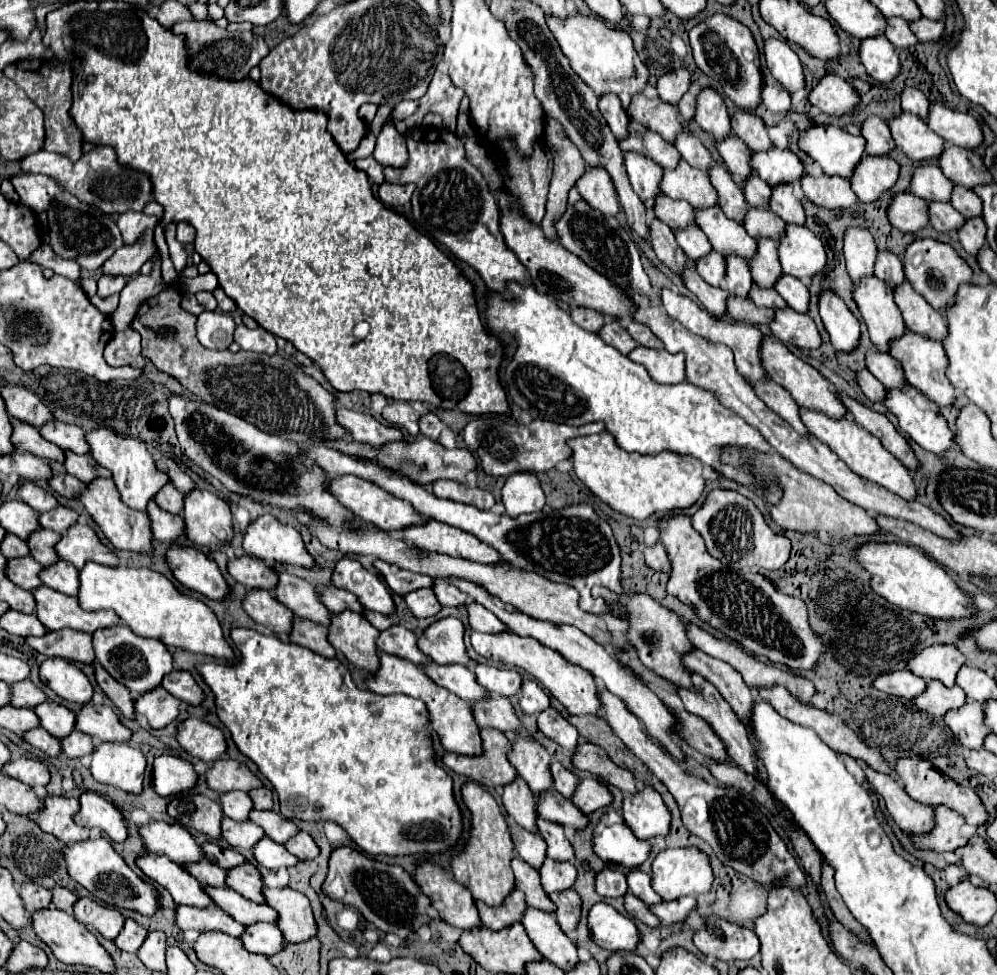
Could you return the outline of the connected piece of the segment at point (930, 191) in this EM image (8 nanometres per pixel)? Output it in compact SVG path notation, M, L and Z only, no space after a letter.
M924 163L914 169L910 191L928 203L932 201L948 201L952 191L950 179L944 177L942 169L936 163Z

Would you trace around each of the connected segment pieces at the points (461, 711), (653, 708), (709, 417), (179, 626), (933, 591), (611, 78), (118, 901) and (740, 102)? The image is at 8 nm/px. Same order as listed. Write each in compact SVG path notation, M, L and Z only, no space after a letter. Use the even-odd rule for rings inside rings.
M378 651L380 655L380 667L366 675L366 685L372 693L380 693L380 695L390 695L390 693L402 693L402 695L410 695L416 699L422 699L428 707L428 719L432 729L438 733L440 743L446 751L452 753L460 753L460 755L480 755L482 753L482 739L480 739L480 729L474 721L470 703L458 699L454 693L446 691L444 687L438 687L428 675L424 675L424 671L420 671L420 667L416 667L414 663L406 661L406 659L398 659L394 655L386 655L382 651Z
M448 579L450 583L454 583L460 591L468 593L476 603L484 605L488 611L492 611L502 623L506 623L510 627L512 633L518 633L522 637L534 637L536 641L544 643L546 647L552 647L554 651L562 653L562 657L566 657L570 663L578 663L580 667L592 671L592 675L614 695L618 695L626 707L644 723L644 727L648 729L648 733L658 739L666 751L674 757L684 757L682 749L672 741L670 733L674 731L674 725L676 725L676 719L674 715L668 711L668 707L640 681L640 677L636 677L632 671L620 667L608 653L608 649L604 649L602 645L598 645L592 637L588 637L586 633L578 631L576 627L570 627L570 625L554 625L554 623L542 623L538 619L530 619L530 615L522 615L522 611L514 611L514 607L510 607L508 603L502 603L500 599L494 599L494 595L490 595L488 591L482 591L482 587L478 587L476 583L466 583L466 579Z
M510 283L508 291L514 295L514 301L506 301L498 293L488 297L486 319L492 333L512 333L518 341L516 355L502 375L504 391L518 407L528 411L534 419L576 427L604 421L608 433L612 433L616 443L626 451L642 455L672 451L676 455L698 457L722 477L760 493L766 503L778 505L782 499L778 481L758 483L750 467L734 467L720 459L722 451L730 445L770 453L770 443L758 429L724 407L714 393L694 387L692 383L660 385L642 365L604 343L596 333L578 327L564 309L538 293L532 285L522 289L518 283Z
M88 561L80 569L78 579L78 603L82 609L112 609L136 635L160 639L164 645L210 655L216 659L234 657L212 609L208 609L202 601L180 593L164 575L148 567L106 567Z
M866 543L856 551L856 561L872 575L872 589L896 607L934 619L970 619L976 615L968 593L964 593L936 561L916 547L906 543Z
M582 13L568 15L566 19L546 17L546 23L556 37L562 53L570 59L570 67L574 69L574 73L586 85L590 85L596 95L616 93L622 101L622 107L628 107L632 95L640 93L648 83L648 69L640 61L630 35L622 29L608 25L604 19Z
M96 837L96 839L66 843L62 851L64 851L64 861L66 861L70 877L74 881L78 881L84 889L88 889L96 899L100 899L106 905L138 911L142 915L154 915L154 911L156 911L156 889L150 883L144 883L124 863L124 859L112 849L110 839Z
M716 13L690 31L690 45L694 51L696 65L714 81L718 83L722 95L732 99L738 109L752 109L760 103L762 91L762 73L760 73L760 59L758 49L752 39L752 33L746 25L732 19L730 15Z

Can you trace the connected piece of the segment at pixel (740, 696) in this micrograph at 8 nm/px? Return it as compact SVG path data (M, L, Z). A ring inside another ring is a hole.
M700 649L690 651L686 655L684 663L692 671L696 671L704 679L708 679L720 691L720 695L730 703L732 711L738 715L738 719L744 727L746 727L746 723L750 723L750 711L754 709L752 689L746 687L746 683L742 681L742 675L734 667L730 667L728 663L718 661L710 655L704 655Z

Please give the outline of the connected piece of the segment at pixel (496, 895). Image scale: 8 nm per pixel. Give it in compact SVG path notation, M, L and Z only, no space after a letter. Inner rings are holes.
M466 781L462 785L462 799L472 815L472 831L462 851L458 851L458 855L454 855L450 861L452 873L460 883L464 883L472 891L474 899L480 899L490 907L496 907L514 889L514 875L510 869L510 861L514 857L514 845L508 833L508 825L504 815L500 813L498 803L482 785Z

